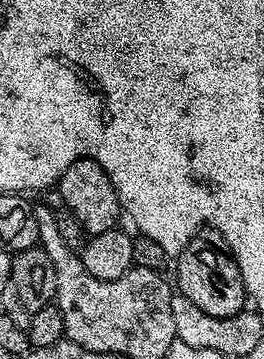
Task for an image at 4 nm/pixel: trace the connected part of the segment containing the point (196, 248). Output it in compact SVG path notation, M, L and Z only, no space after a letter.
M205 226L196 232L177 255L175 263L178 263L174 267L174 275L178 278L177 294L188 297L188 301L192 301L196 309L204 309L208 317L232 317L247 306L248 296L240 269L218 231Z

